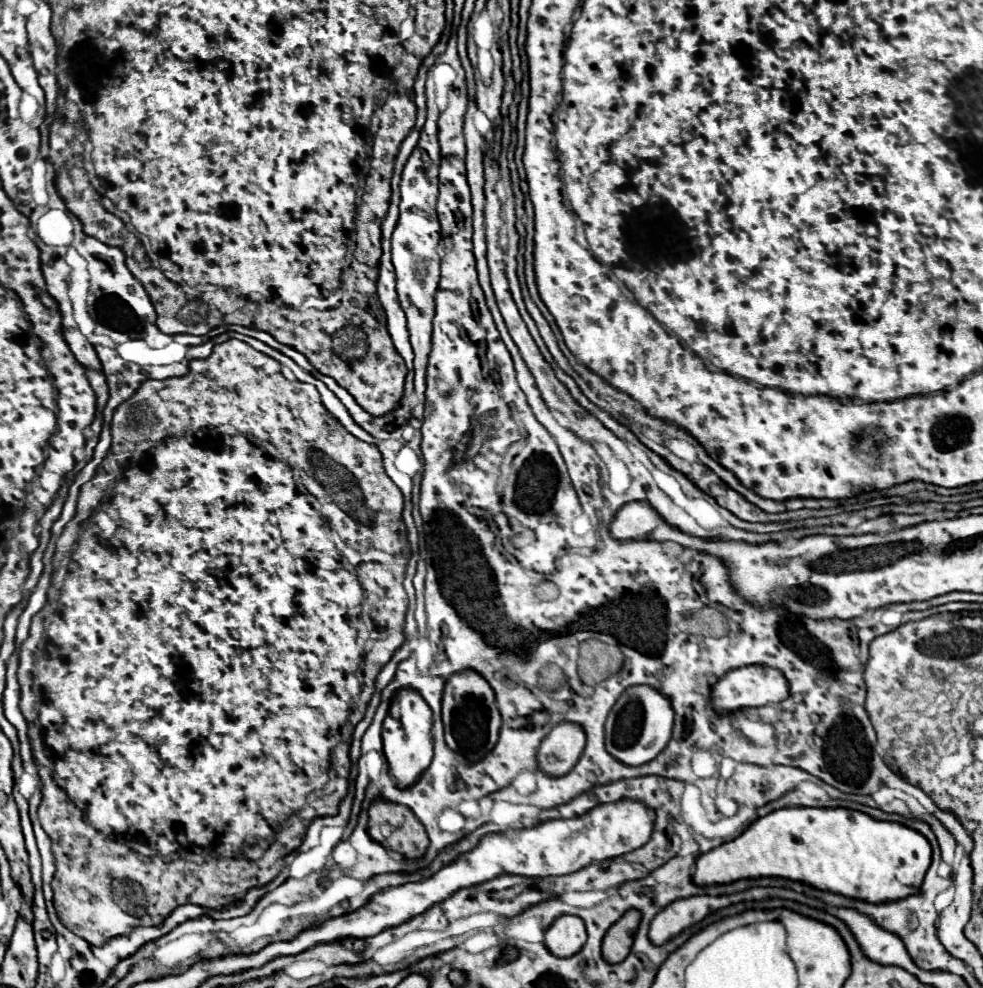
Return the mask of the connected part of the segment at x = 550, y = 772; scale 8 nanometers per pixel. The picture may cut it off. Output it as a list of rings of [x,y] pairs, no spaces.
[[[569,722],[557,724],[539,746],[539,770],[547,776],[565,776],[577,764],[583,748],[585,734],[579,726]]]

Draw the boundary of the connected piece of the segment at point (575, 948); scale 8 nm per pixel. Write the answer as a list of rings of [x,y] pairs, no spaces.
[[[559,916],[545,930],[545,946],[557,958],[575,956],[587,940],[583,920],[577,916]]]

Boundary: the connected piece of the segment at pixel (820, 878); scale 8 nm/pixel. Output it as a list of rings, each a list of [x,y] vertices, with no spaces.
[[[783,808],[783,810],[775,810],[759,820],[755,820],[739,838],[721,844],[719,848],[709,850],[707,854],[701,854],[697,858],[697,872],[693,874],[695,884],[699,886],[713,886],[713,884],[729,884],[729,882],[737,882],[743,878],[769,878],[769,876],[777,876],[777,878],[787,878],[787,880],[795,880],[795,882],[803,882],[809,884],[817,890],[825,890],[825,892],[833,892],[833,894],[841,894],[847,898],[855,898],[855,900],[867,900],[869,904],[883,904],[883,900],[903,900],[903,896],[913,896],[915,892],[919,892],[919,884],[923,884],[923,876],[927,872],[931,864],[931,846],[929,842],[917,834],[915,830],[897,824],[897,822],[877,822],[873,818],[869,818],[863,812],[853,812],[853,810],[845,810],[845,808]]]

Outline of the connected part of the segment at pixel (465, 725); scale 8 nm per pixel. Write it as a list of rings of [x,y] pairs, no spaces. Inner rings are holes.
[[[473,670],[453,674],[445,684],[445,712],[443,712],[443,726],[445,726],[445,742],[451,750],[463,754],[469,762],[479,762],[487,756],[489,750],[497,744],[501,716],[495,704],[495,694],[491,686]]]

